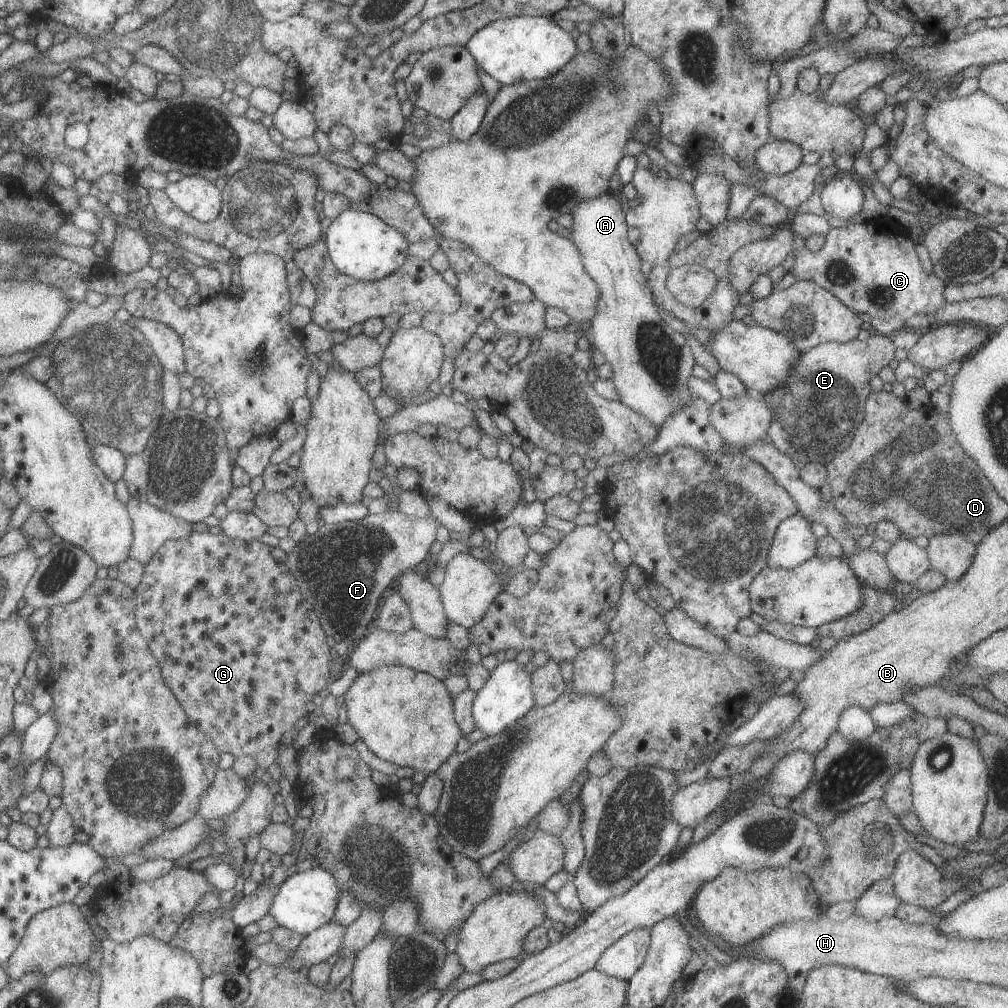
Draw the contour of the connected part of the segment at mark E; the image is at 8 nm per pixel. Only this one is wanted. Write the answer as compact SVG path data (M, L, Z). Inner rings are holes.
M872 333L866 341L860 341L858 338L845 343L828 341L809 351L801 352L799 360L791 368L791 376L787 382L763 395L769 402L775 418L767 432L772 444L775 444L780 452L791 457L799 467L806 463L826 464L829 460L834 460L848 448L858 425L864 420L865 402L871 393L870 380L878 375L882 368L895 364L896 349L891 337Z

